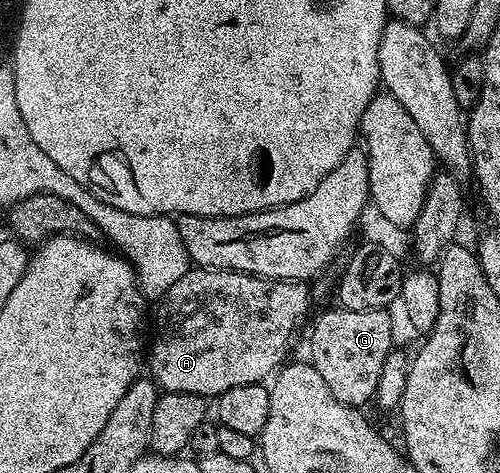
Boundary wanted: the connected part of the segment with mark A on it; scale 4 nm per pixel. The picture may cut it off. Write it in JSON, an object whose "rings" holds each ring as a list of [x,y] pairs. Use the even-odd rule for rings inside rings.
{"rings":[[[191,267],[190,271],[184,274],[184,278],[180,278],[180,282],[176,282],[176,286],[172,286],[172,290],[168,290],[168,294],[160,301],[162,313],[158,316],[158,333],[154,336],[154,345],[151,348],[149,345],[148,348],[148,368],[150,364],[151,372],[149,375],[162,392],[183,392],[203,398],[217,398],[224,390],[232,390],[232,386],[263,383],[267,379],[266,375],[269,377],[275,370],[283,367],[287,359],[286,351],[289,350],[298,327],[305,322],[306,315],[310,312],[310,292],[306,288],[309,287],[301,280],[272,280],[265,276],[251,276],[249,272],[227,272],[217,268]]]}

